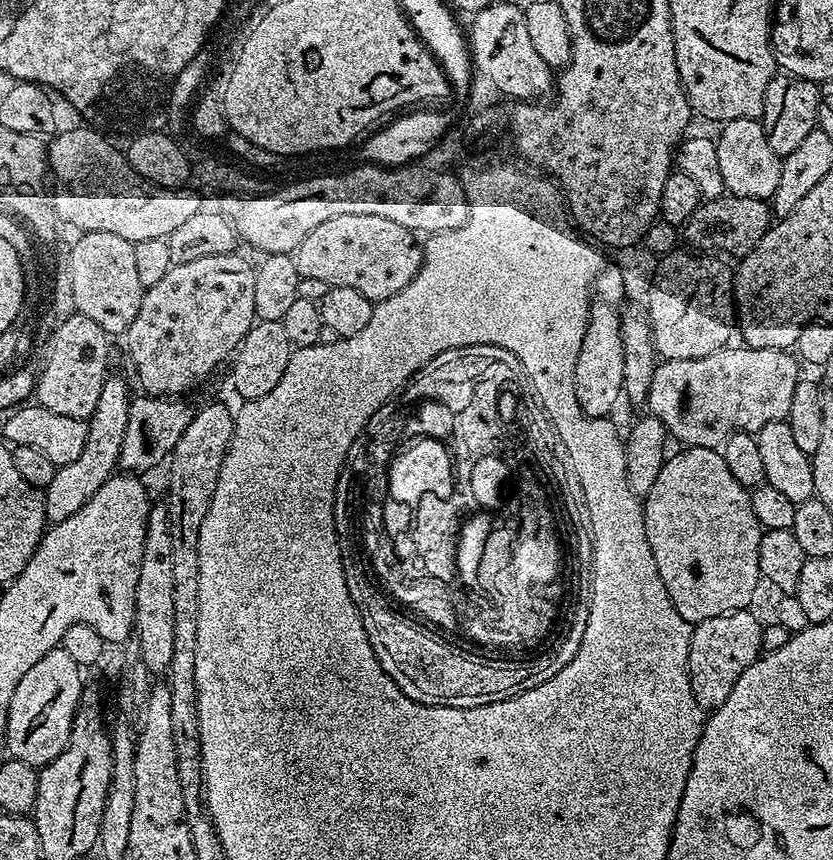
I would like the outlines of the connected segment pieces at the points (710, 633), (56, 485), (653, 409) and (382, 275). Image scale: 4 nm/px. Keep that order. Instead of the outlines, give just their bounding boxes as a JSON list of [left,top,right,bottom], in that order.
[[690,610,763,710],[43,374,130,525],[646,347,802,449],[294,214,424,302]]

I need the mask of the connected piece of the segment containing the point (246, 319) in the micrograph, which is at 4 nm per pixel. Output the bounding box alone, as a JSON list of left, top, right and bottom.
[126,251,256,397]

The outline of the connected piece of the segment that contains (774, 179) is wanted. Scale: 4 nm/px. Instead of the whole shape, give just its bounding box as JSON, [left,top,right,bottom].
[715,118,782,201]

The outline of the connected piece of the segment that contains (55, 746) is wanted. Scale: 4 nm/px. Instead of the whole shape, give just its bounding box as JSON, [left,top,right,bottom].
[7,647,86,770]

